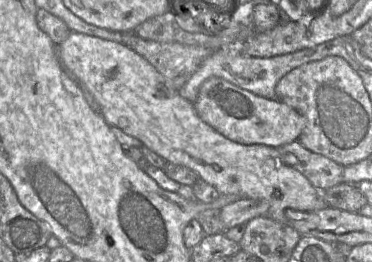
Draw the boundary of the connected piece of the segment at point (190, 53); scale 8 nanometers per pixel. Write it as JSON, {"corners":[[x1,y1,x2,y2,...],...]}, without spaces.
{"corners":[[117,31,122,32,122,44,131,48,139,55,144,57,155,69,162,74,169,84,177,91,186,84,191,76,197,71,202,62,218,50,207,49,205,47,182,45,180,43,160,43,152,40,146,40,139,37,134,31]]}

